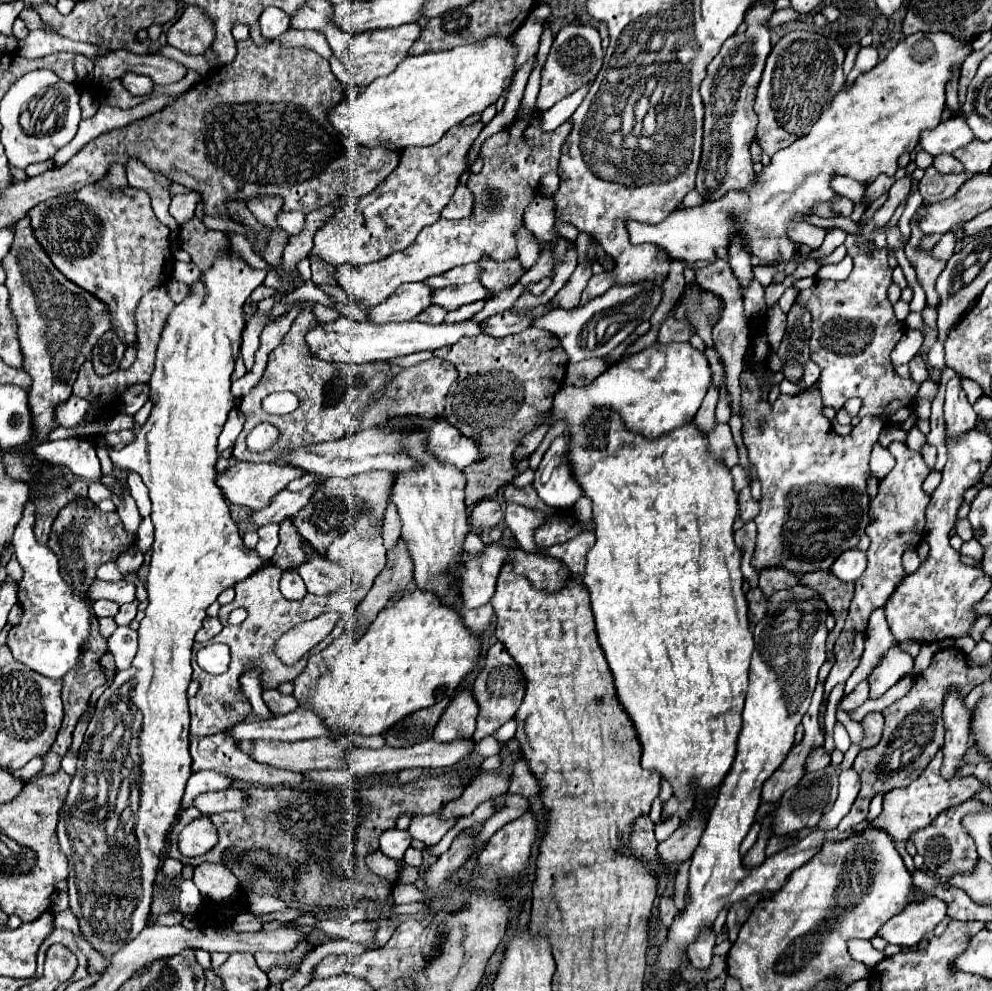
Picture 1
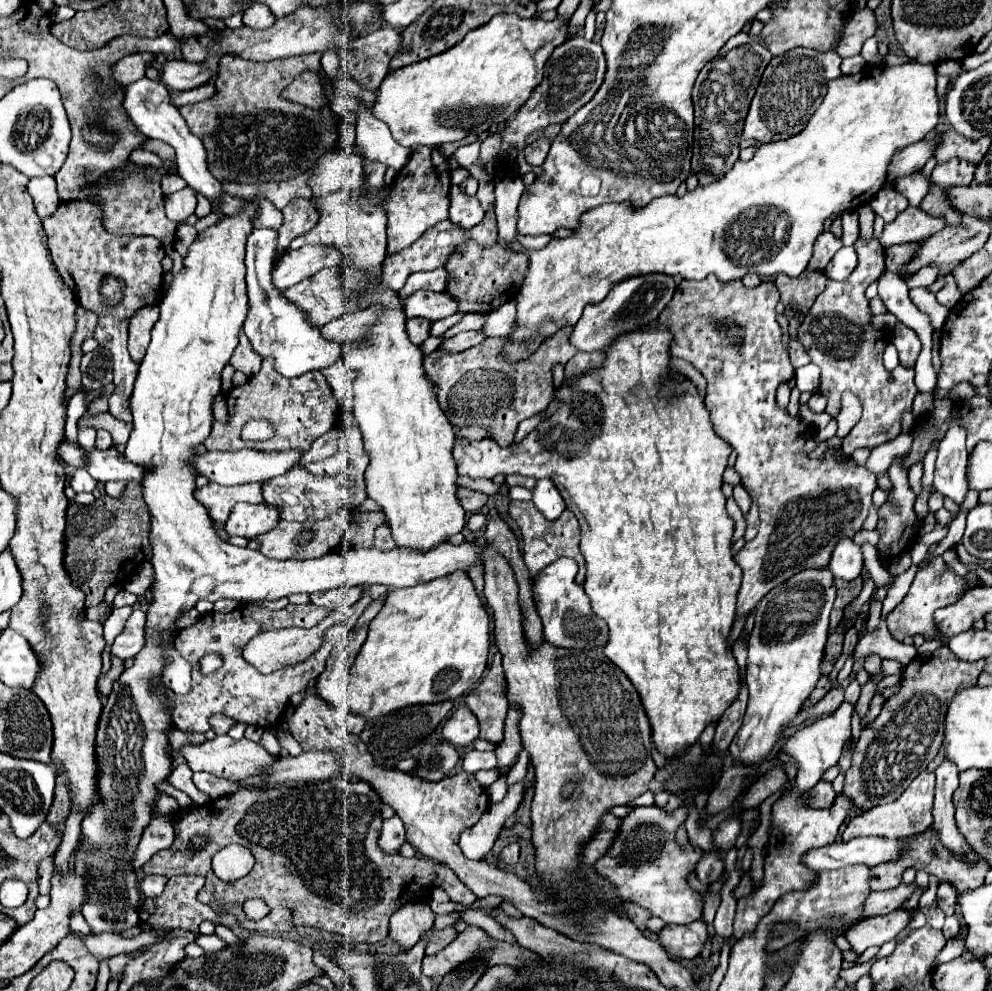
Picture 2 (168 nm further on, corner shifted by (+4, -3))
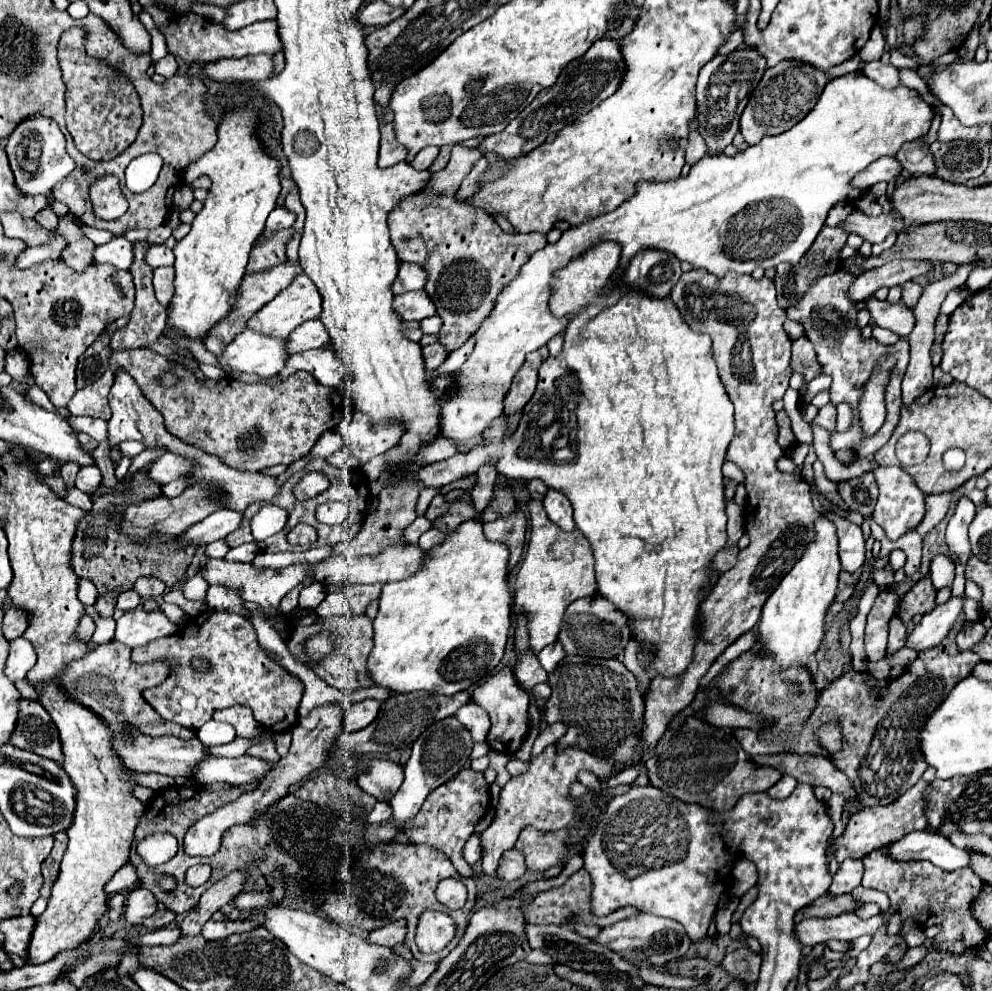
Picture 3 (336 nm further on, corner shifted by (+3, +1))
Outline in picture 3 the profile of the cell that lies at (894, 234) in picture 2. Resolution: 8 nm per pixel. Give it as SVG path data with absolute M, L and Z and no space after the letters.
M853 210L849 218L845 220L847 232L857 232L863 240L869 240L871 244L883 242L891 232L901 232L905 226L901 226L901 218L897 214L887 212L877 218L869 218L859 210Z

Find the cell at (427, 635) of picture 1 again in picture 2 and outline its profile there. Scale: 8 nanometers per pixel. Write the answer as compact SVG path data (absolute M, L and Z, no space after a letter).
M462 570L436 578L428 584L412 588L390 590L380 612L370 622L368 638L356 658L348 684L348 706L354 714L362 714L368 720L380 714L390 714L410 704L432 704L444 700L456 700L460 694L472 690L480 680L490 652L490 616L478 596L470 576Z

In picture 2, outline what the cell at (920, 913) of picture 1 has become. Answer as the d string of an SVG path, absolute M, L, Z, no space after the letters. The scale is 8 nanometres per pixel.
M894 910L886 916L872 916L856 922L854 926L844 930L844 938L850 942L852 950L860 956L870 946L882 946L884 942L896 938L900 930L908 926L916 910Z

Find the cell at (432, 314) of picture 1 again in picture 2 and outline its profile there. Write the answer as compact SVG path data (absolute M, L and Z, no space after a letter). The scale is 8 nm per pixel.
M410 318L410 320L408 320L408 336L410 336L412 342L416 342L418 346L430 336L428 330L430 330L430 322L428 322L428 320L424 320L424 318Z

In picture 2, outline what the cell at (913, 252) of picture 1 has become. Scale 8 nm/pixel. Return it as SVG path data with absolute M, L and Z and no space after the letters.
M948 274L944 280L946 280L946 284L944 284L944 288L936 294L936 298L938 298L938 302L940 302L942 306L954 308L956 302L962 298L962 294L960 294L960 290L958 290L958 286L956 286L956 280L954 280L950 274Z

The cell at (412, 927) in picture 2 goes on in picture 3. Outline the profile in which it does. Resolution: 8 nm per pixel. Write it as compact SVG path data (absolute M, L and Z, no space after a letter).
M397 920L393 924L387 924L383 928L377 928L369 934L369 942L379 944L379 946L399 946L405 944L405 934L407 934L407 920Z

